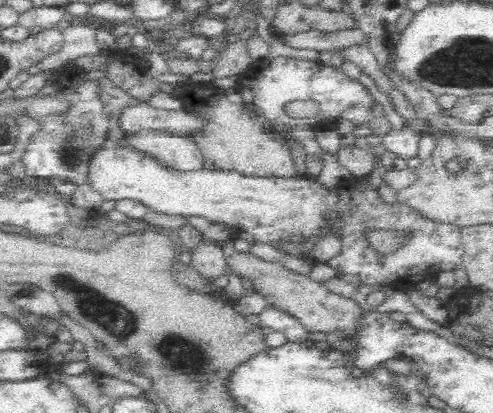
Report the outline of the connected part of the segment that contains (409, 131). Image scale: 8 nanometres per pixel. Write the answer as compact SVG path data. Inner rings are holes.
M407 125L404 128L391 129L382 136L381 149L394 152L394 154L398 154L404 160L418 157L420 140L422 140L422 136L425 136L427 132L414 130L414 128Z

